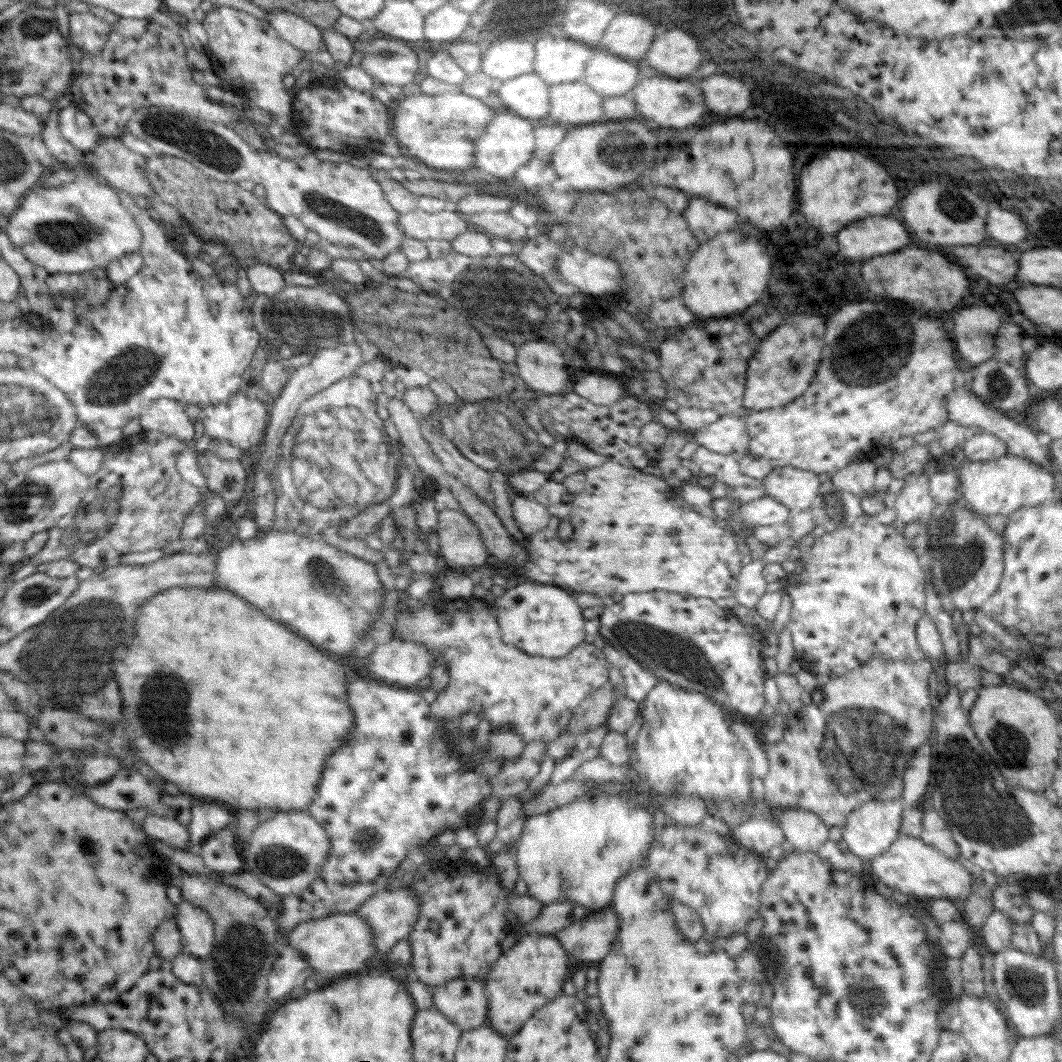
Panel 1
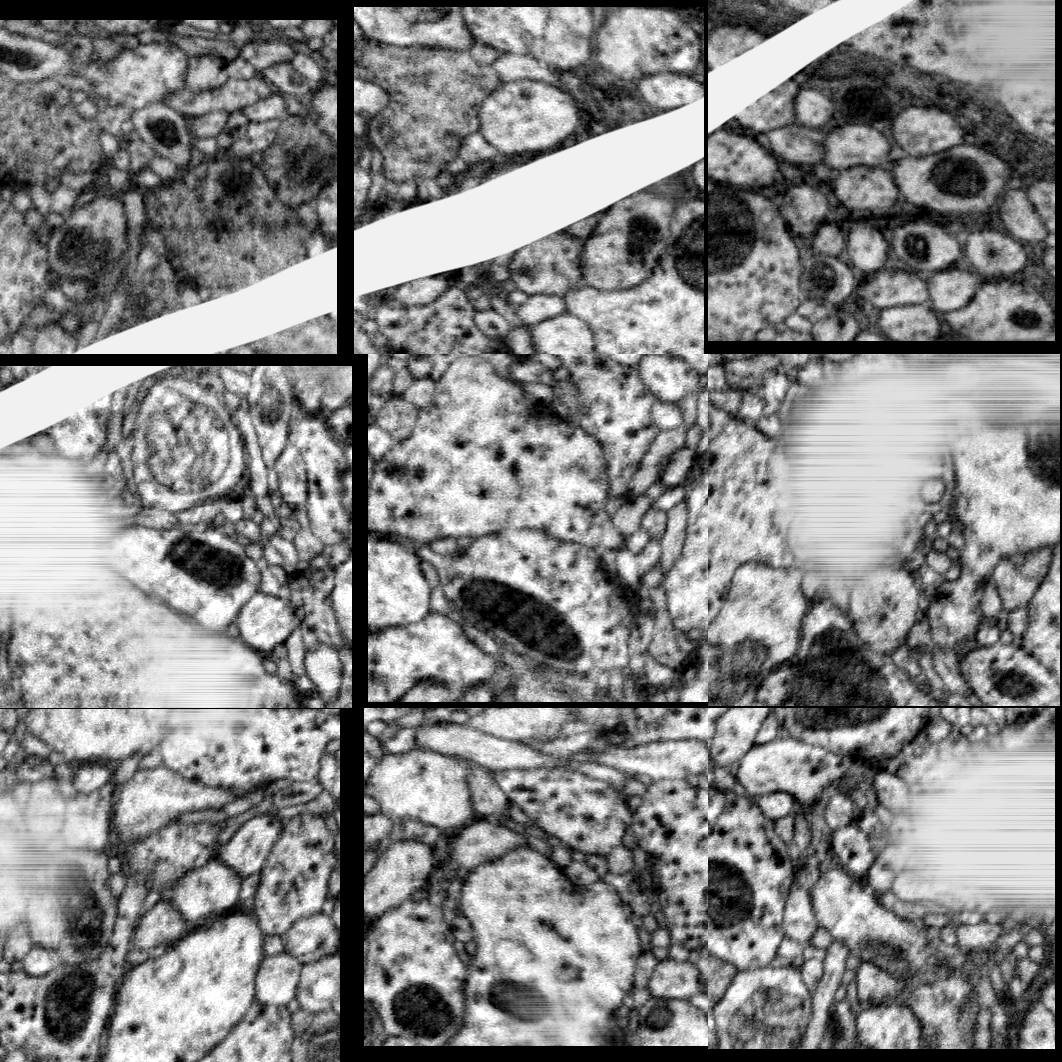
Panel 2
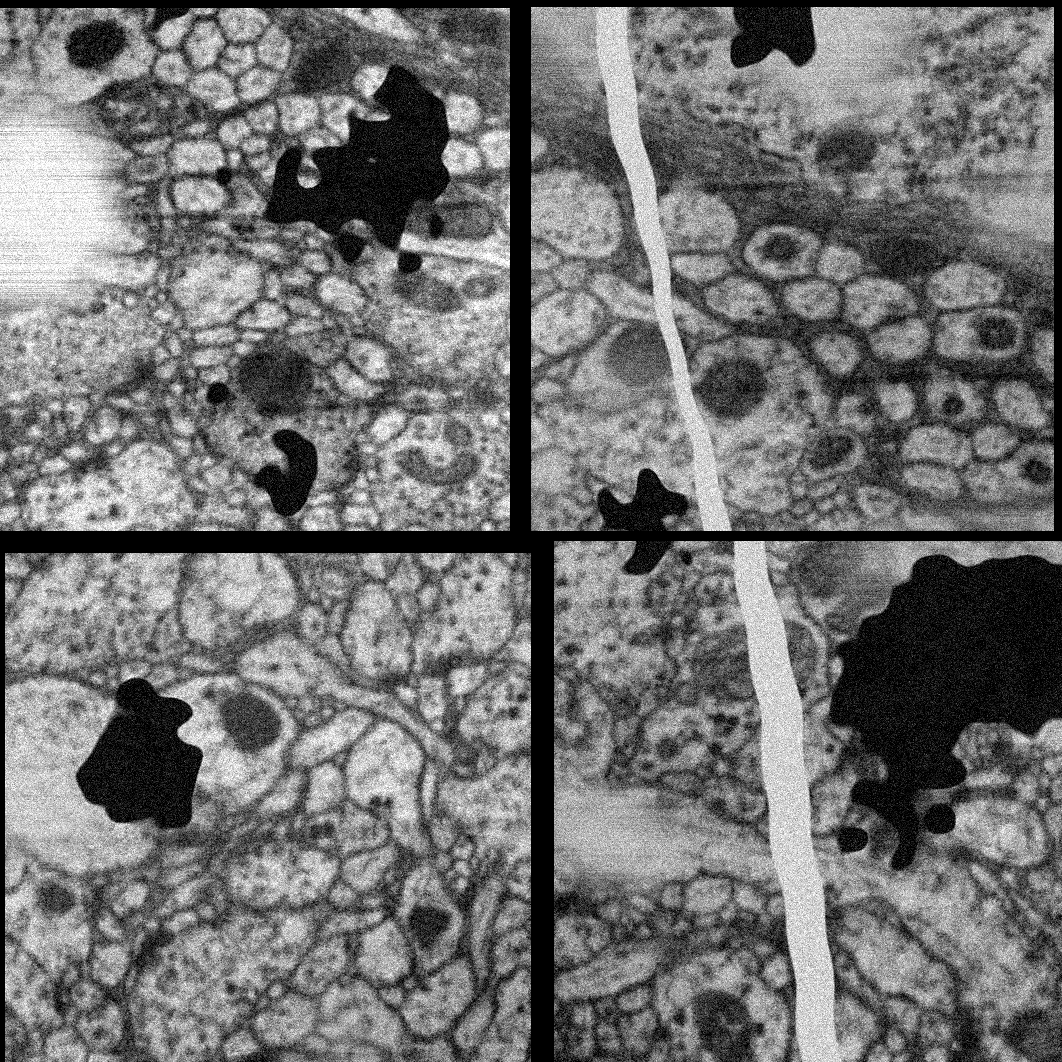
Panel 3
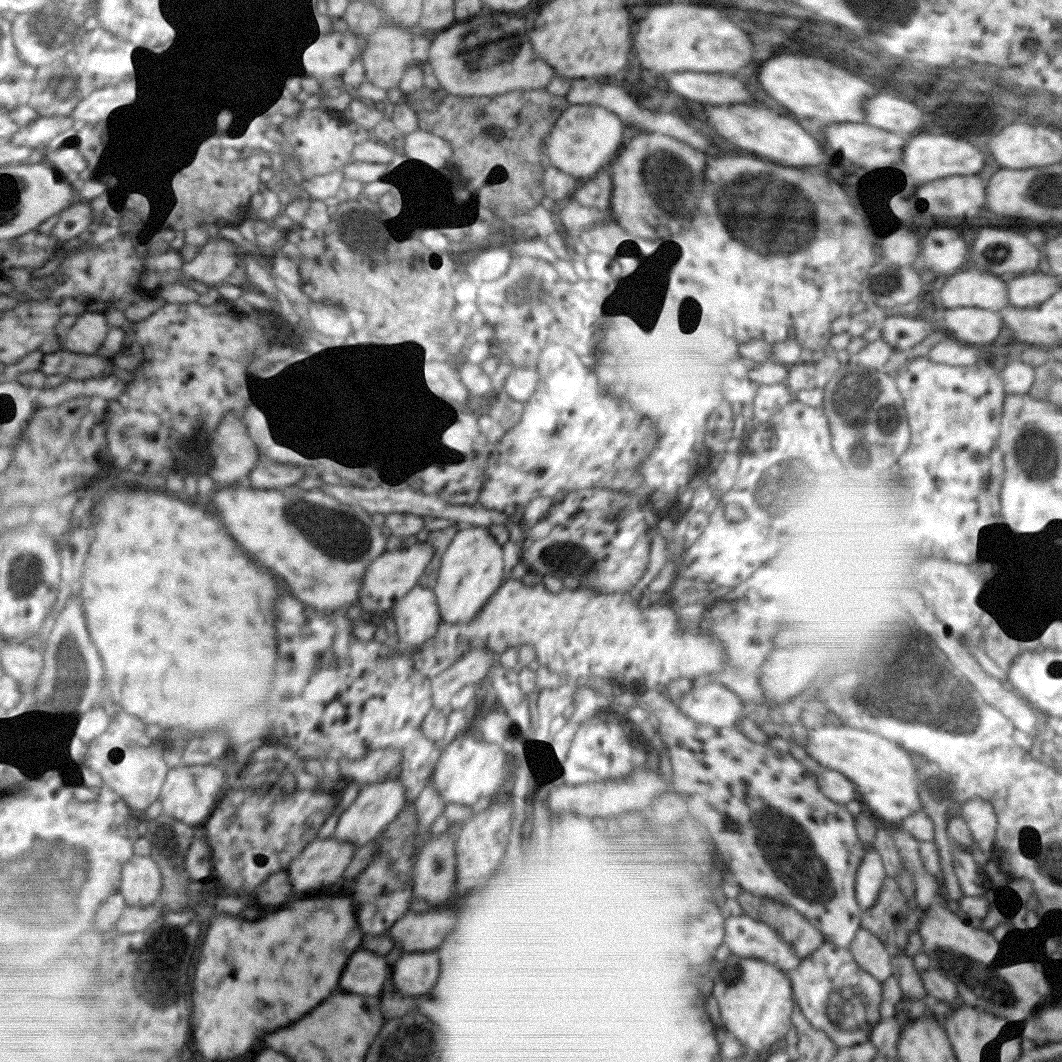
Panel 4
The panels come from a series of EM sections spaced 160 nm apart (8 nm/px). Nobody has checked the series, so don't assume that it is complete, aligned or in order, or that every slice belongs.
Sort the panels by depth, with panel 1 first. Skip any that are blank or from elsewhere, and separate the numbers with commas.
1, 2, 4, 3

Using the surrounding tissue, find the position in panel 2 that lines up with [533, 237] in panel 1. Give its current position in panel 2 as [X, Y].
[329, 99]

